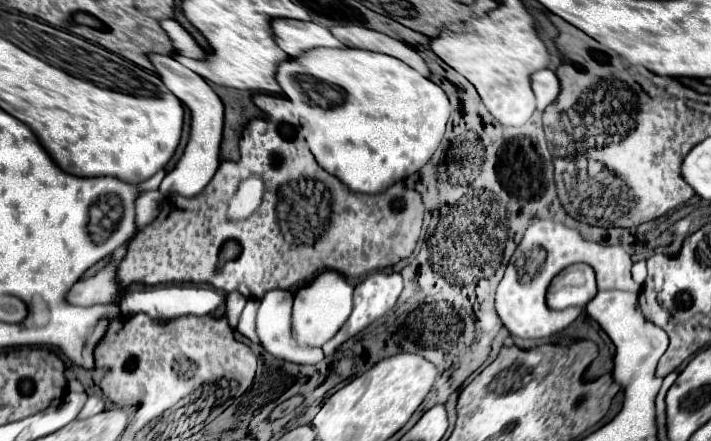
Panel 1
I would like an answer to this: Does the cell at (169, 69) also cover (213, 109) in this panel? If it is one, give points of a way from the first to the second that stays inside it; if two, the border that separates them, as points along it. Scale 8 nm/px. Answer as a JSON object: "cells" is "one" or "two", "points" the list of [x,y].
{"cells":"one","points":[[193,89]]}

